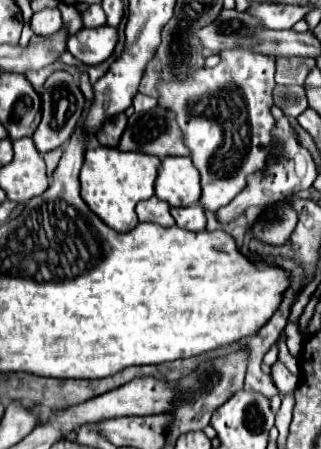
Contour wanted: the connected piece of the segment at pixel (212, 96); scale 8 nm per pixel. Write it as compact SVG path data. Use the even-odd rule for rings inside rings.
M249 47L225 49L221 51L221 61L217 67L197 69L185 79L175 79L175 81L159 79L157 83L159 107L175 113L177 125L183 135L183 143L189 147L193 165L201 173L203 195L199 199L199 205L205 211L221 209L245 189L249 175L257 171L265 171L267 157L273 147L275 119L271 115L271 107L273 107L273 87L275 85L277 85L275 83L275 57L255 53Z

